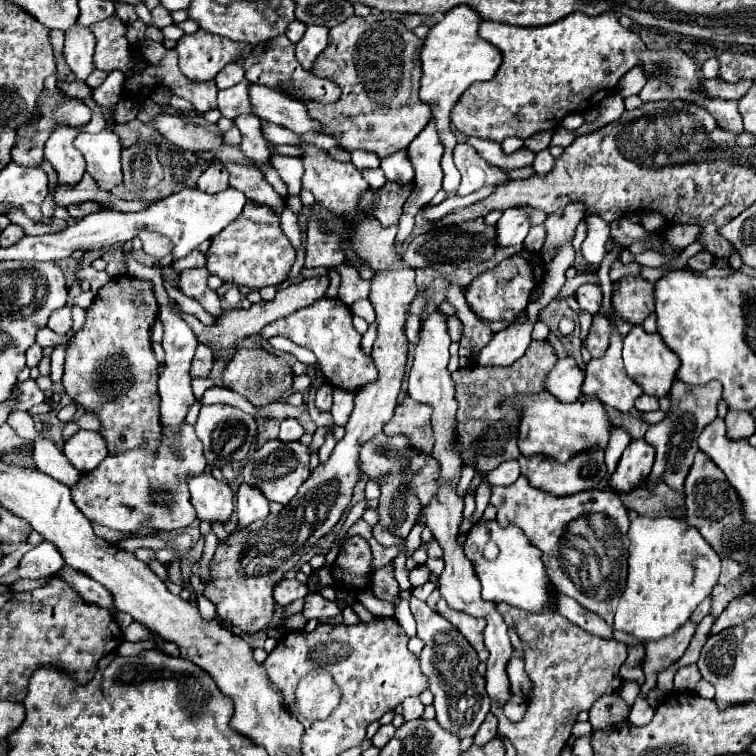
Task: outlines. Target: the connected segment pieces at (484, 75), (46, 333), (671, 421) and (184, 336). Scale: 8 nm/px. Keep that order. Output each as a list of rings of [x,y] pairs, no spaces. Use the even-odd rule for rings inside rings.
[[[459,4],[453,10],[449,10],[439,24],[435,24],[431,28],[431,32],[425,40],[423,52],[421,52],[423,78],[421,78],[419,96],[425,104],[431,106],[431,114],[437,122],[441,144],[445,146],[445,154],[441,158],[441,168],[443,168],[443,190],[449,194],[455,192],[459,186],[459,170],[453,164],[453,148],[455,148],[457,140],[455,140],[455,134],[451,132],[451,120],[449,120],[451,106],[457,104],[461,94],[475,80],[491,80],[503,62],[501,52],[479,36],[481,22],[483,22],[483,18],[473,8]]]
[[[41,328],[41,330],[37,332],[37,344],[39,344],[39,346],[43,346],[43,348],[47,348],[47,346],[55,348],[55,346],[57,346],[57,344],[61,344],[63,340],[65,340],[65,336],[53,334],[49,328]]]
[[[675,380],[671,386],[671,392],[669,392],[669,398],[671,398],[671,408],[669,408],[665,420],[649,426],[649,430],[645,434],[645,440],[657,450],[655,464],[653,464],[651,476],[649,476],[649,488],[653,488],[653,484],[661,478],[673,490],[683,492],[683,482],[693,464],[693,456],[699,450],[697,436],[703,432],[703,428],[707,424],[711,424],[711,420],[717,418],[717,404],[721,400],[721,384],[713,380],[713,382],[701,384],[701,386],[691,386],[691,384],[683,384],[681,380]]]
[[[171,306],[171,308],[161,308],[159,310],[159,320],[165,326],[165,336],[163,336],[163,350],[165,350],[165,370],[159,376],[159,396],[161,396],[161,422],[165,428],[171,428],[173,432],[179,432],[181,424],[185,422],[187,410],[191,404],[195,404],[195,396],[191,390],[191,360],[197,348],[197,340],[195,334],[191,332],[191,328],[185,324],[185,320],[181,318],[179,306]]]

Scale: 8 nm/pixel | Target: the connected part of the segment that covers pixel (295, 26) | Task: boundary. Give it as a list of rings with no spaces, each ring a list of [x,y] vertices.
[[[295,20],[295,22],[291,22],[289,26],[287,26],[287,38],[293,42],[293,44],[297,44],[301,38],[303,38],[303,34],[305,34],[305,24],[303,22],[299,22],[299,20]]]

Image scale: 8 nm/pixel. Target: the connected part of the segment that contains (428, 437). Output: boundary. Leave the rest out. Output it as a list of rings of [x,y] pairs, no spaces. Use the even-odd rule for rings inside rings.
[[[405,398],[405,402],[395,408],[395,414],[387,422],[387,426],[383,426],[383,432],[387,432],[387,434],[407,434],[415,448],[431,454],[431,450],[433,450],[431,408],[427,404]]]

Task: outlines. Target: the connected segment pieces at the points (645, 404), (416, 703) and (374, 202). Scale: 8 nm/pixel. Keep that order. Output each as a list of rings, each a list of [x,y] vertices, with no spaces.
[[[641,394],[639,400],[635,400],[635,408],[639,412],[651,412],[651,410],[659,410],[659,402],[655,396],[647,396],[647,394]]]
[[[407,698],[407,700],[403,700],[403,718],[405,720],[415,720],[415,718],[421,718],[421,714],[423,714],[423,704],[421,704],[421,700],[419,698]]]
[[[387,180],[387,184],[373,192],[369,190],[361,204],[365,210],[369,210],[371,216],[375,216],[381,226],[393,226],[397,224],[401,212],[403,212],[403,204],[407,202],[407,198],[411,196],[411,188],[413,188],[413,182],[411,184],[399,184],[397,180]]]

